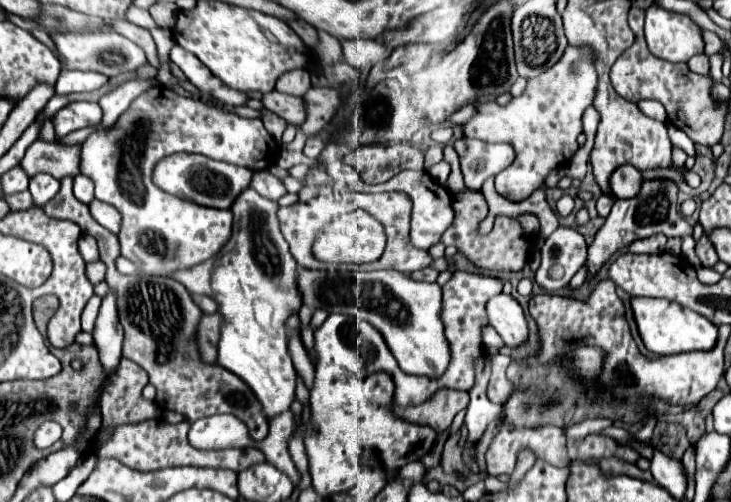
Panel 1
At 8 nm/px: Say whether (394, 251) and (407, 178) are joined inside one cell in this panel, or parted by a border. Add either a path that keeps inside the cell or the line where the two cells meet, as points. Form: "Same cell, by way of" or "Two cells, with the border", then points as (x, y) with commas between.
Two cells, with the border (381, 193), (397, 191), (408, 195), (412, 203), (409, 232), (411, 244), (415, 248), (429, 251)

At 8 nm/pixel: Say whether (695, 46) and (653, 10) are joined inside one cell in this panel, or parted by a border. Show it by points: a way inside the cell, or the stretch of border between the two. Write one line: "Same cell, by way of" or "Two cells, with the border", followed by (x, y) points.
Same cell, by way of (674, 42)

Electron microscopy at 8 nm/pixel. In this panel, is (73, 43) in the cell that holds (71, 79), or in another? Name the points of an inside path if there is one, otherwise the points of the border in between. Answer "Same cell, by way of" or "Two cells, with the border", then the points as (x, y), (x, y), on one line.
Two cells, with the border (63, 66), (66, 69), (71, 70), (100, 72), (101, 74), (105, 74), (105, 76), (109, 77)

